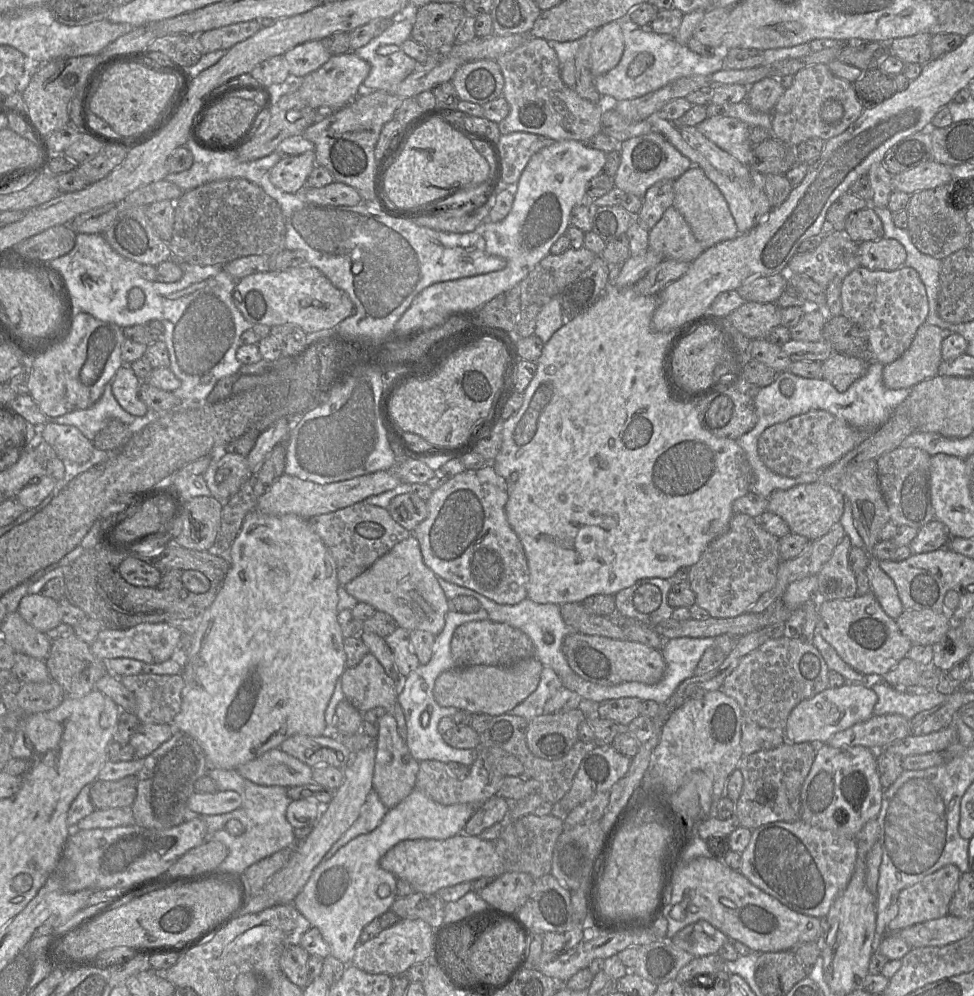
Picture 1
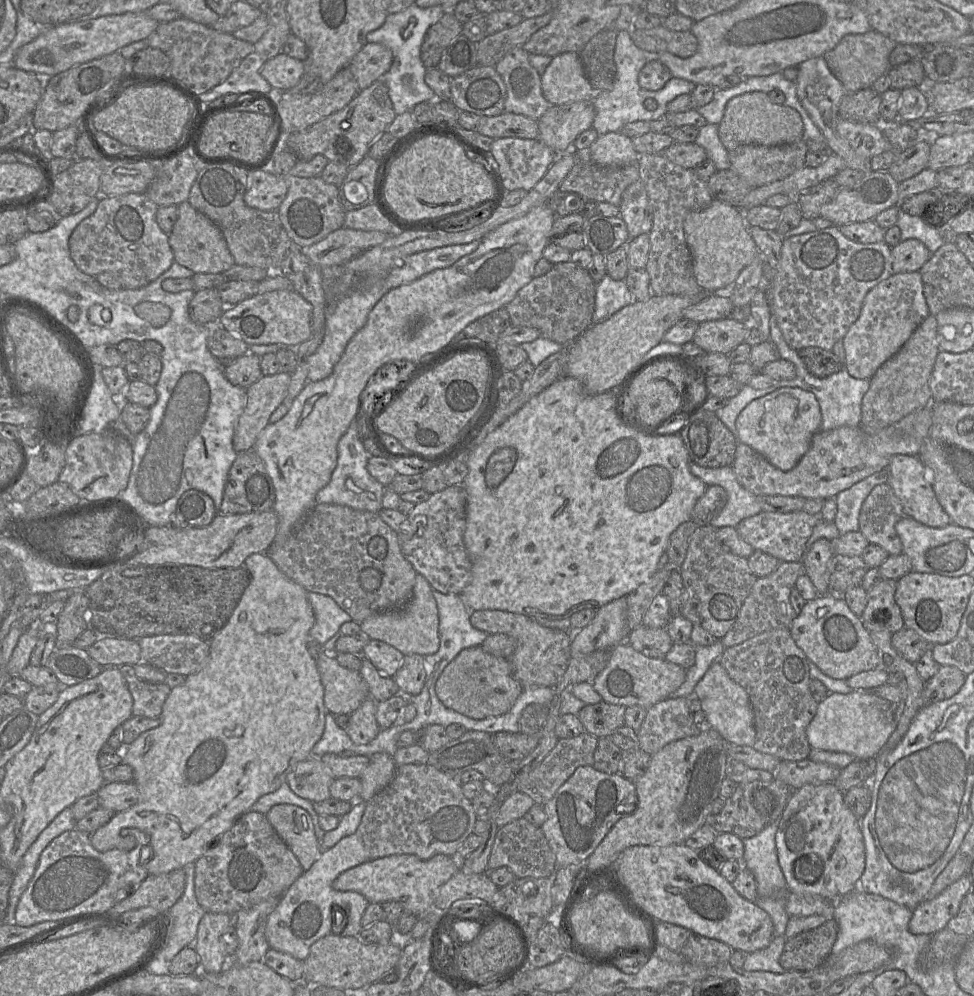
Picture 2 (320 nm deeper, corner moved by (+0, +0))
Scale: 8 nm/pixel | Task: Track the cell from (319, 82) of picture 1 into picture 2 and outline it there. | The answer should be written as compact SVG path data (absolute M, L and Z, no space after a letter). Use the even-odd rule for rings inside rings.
M366 43L353 57L347 67L353 73L359 90L379 80L393 62L391 49L380 43Z

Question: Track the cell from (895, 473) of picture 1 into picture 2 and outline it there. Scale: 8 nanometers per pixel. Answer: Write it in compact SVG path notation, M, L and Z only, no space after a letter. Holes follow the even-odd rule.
M877 485L862 505L859 532L869 544L880 546L889 556L897 556L902 553L903 547L895 525L904 516L902 506L890 485Z

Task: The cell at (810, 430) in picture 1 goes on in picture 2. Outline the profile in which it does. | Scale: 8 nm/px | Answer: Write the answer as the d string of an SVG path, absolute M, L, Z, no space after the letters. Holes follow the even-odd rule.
M930 405L905 416L875 434L867 434L859 426L843 426L830 431L819 430L812 437L808 451L797 465L786 472L773 466L764 456L750 446L739 443L732 466L740 485L757 496L791 496L827 500L835 498L838 493L849 489L866 477L886 469L895 455L918 456L931 425L932 412Z

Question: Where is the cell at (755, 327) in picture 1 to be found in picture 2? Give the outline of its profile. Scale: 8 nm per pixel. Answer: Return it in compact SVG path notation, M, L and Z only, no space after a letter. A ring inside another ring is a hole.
M732 318L700 323L693 337L693 343L706 353L728 355L745 342L749 327Z

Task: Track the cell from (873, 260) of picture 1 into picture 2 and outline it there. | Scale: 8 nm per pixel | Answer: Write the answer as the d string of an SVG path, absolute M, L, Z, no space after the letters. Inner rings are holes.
M917 239L901 241L891 247L892 273L917 272L931 255L928 248Z

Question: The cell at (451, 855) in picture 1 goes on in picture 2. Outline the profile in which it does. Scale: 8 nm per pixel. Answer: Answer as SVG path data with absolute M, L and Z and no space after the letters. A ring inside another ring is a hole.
M394 854L350 868L333 881L332 887L337 891L354 891L362 894L370 903L398 902L404 911L421 916L430 910L439 888L460 870L457 857L444 854L421 860L411 854Z

